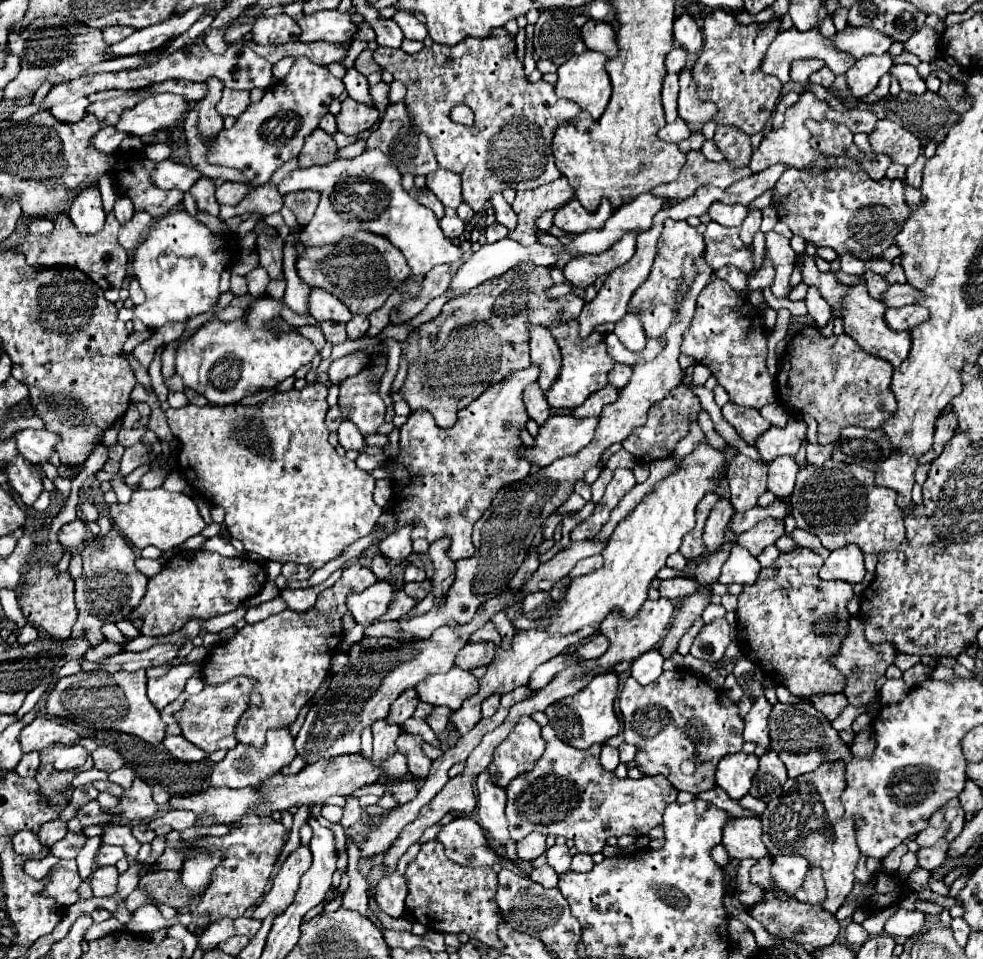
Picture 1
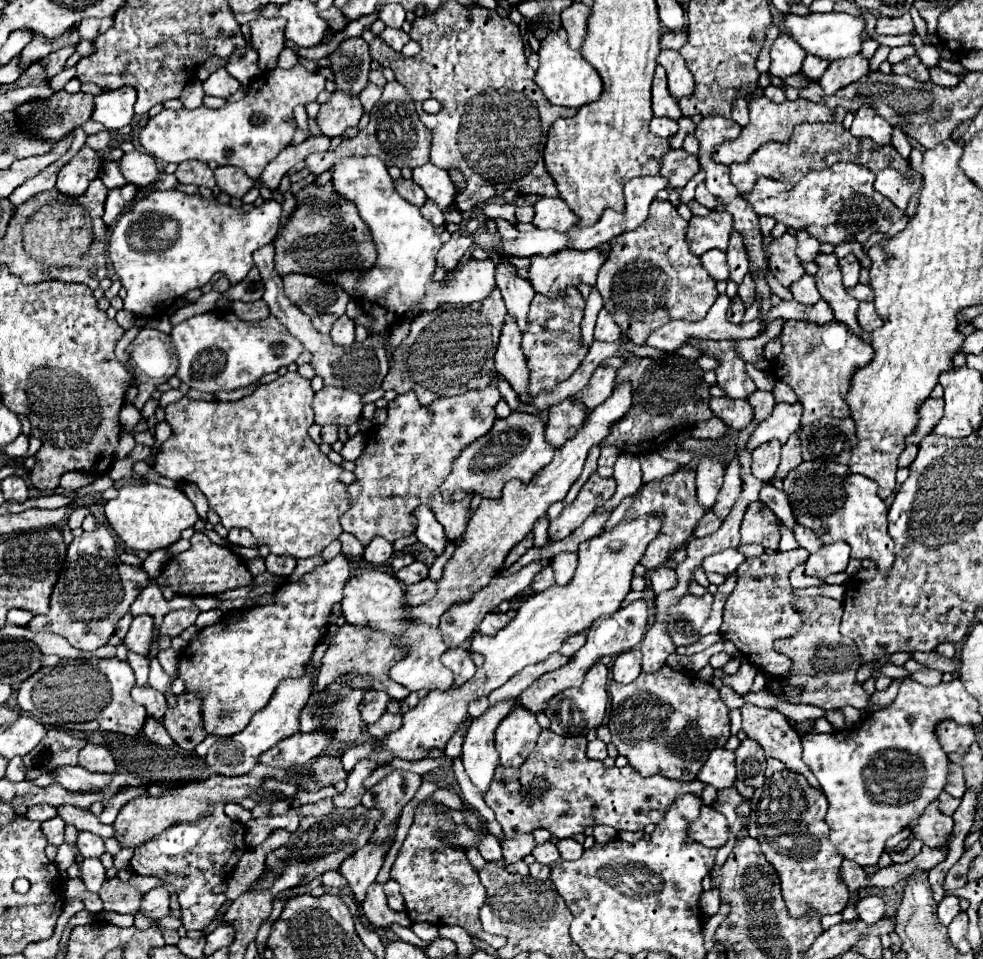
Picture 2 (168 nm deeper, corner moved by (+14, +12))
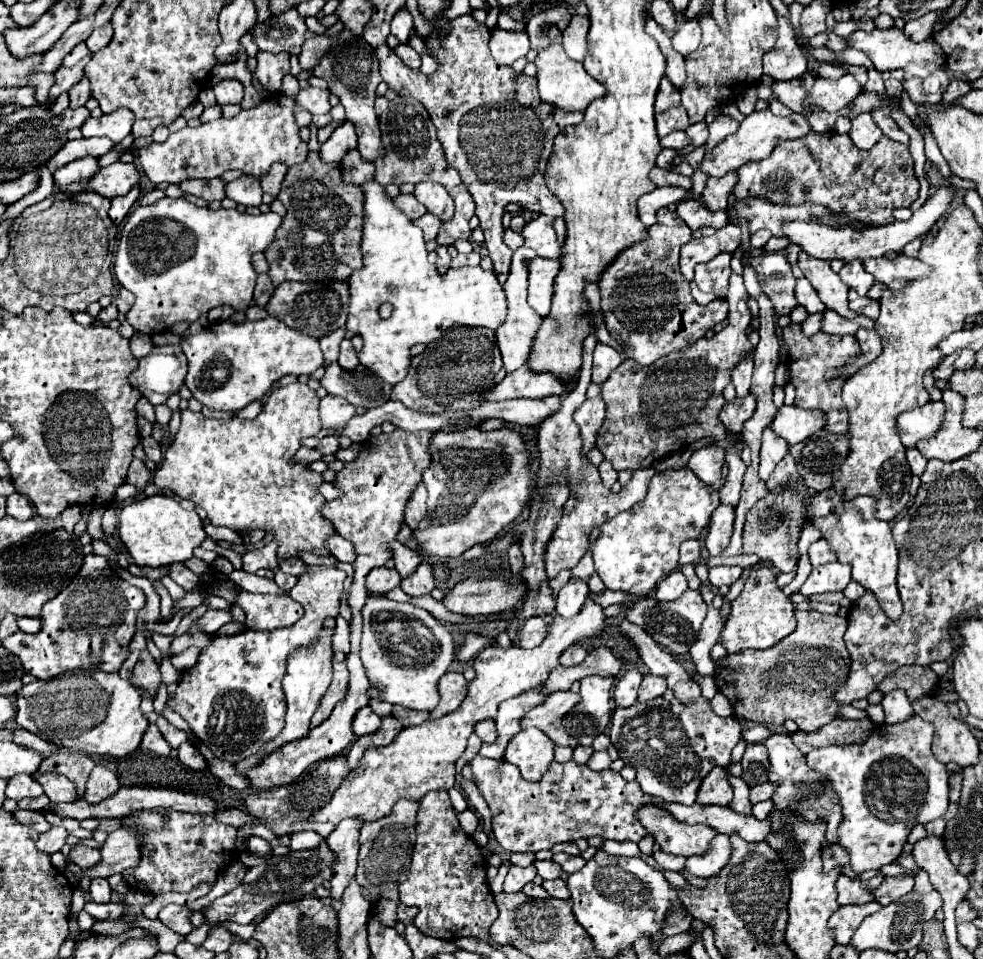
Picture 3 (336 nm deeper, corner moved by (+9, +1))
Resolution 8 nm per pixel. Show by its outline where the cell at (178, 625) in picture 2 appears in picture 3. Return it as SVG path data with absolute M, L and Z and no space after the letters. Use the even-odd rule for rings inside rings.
M209 609L201 619L197 619L197 625L209 633L209 635L215 635L219 631L219 627L227 625L231 621L231 609Z

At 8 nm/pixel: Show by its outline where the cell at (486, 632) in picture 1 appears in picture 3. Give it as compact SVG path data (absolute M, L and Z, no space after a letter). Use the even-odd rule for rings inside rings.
M531 617L521 629L519 629L519 641L521 647L525 649L533 649L541 643L541 639L545 639L545 631L549 627L549 619L547 617Z

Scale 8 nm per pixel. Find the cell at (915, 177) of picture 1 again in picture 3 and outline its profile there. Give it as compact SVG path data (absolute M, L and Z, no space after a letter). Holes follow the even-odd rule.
M877 109L877 111L871 111L871 117L873 117L873 121L877 123L877 127L889 137L889 139L893 139L893 141L899 141L899 143L905 143L905 145L909 145L909 137L899 129L899 125L891 119L891 117L887 117L881 109Z

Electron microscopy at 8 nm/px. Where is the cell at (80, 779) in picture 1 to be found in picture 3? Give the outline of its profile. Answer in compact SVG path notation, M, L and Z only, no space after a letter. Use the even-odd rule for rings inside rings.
M43 794L36 798L25 798L18 802L18 807L24 810L41 811L49 804L49 798Z

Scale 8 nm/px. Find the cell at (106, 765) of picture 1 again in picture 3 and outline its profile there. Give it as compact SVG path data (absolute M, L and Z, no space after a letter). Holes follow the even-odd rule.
M97 765L97 767L91 771L91 777L89 777L89 781L87 781L85 801L89 801L89 803L99 803L99 801L105 801L109 795L113 795L113 793L117 793L117 791L119 791L119 781L117 781L117 777L115 777L109 769Z

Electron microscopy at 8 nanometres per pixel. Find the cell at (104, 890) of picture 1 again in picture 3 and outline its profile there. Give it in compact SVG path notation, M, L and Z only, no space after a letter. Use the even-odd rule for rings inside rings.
M93 879L89 895L95 903L109 903L111 901L111 887L107 879Z

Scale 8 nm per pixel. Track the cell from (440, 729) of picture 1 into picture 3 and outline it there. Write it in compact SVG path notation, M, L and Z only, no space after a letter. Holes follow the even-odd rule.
M395 707L393 709L395 719L399 719L403 723L403 727L415 727L417 723L427 721L429 711L413 711L413 709L403 709L403 707Z

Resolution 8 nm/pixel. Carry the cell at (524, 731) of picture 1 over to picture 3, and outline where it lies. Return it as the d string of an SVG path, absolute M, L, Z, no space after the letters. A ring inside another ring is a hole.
M529 727L519 731L505 751L505 761L519 767L521 775L527 781L543 779L545 771L549 771L549 763L553 763L555 743L539 729Z

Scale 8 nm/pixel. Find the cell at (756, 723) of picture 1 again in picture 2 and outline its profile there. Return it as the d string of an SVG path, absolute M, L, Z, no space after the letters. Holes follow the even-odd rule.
M744 704L740 708L740 712L744 718L742 730L746 732L748 738L756 740L764 748L766 756L782 760L786 764L786 768L804 774L808 784L820 788L814 774L802 762L800 736L790 728L788 720L778 710Z

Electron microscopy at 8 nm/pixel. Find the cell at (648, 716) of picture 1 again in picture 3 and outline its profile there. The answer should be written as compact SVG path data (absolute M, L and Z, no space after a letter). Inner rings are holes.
M659 697L659 699L653 699L649 703L635 703L631 707L617 707L615 713L613 713L613 719L611 719L611 729L609 729L609 739L613 743L613 747L619 751L619 759L625 761L625 765L631 765L635 771L637 771L637 781L641 785L641 791L645 795L653 795L657 799L661 799L661 803L683 803L683 805L693 805L695 799L697 799L697 789L701 785L701 779L715 767L715 765L721 765L721 767L727 767L729 761L731 761L731 749L739 743L739 737L741 737L741 723L737 717L717 717L713 711L711 711L711 705L701 697L699 701L691 703L691 705L681 705L677 699L671 699L667 701L665 697Z

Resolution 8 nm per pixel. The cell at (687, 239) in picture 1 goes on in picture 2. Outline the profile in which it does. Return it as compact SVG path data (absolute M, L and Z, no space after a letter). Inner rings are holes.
M654 200L644 224L610 240L612 250L598 272L596 288L604 298L604 308L634 344L644 344L654 328L672 320L702 320L718 298L716 280L704 272L700 258L690 252L686 230L688 222L672 202Z

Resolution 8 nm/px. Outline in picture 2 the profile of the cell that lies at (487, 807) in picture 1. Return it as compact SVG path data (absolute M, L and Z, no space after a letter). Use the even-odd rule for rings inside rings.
M506 700L486 710L480 718L472 720L472 726L466 732L462 744L462 762L468 778L480 790L480 794L488 792L490 782L494 778L494 768L498 766L498 752L494 748L494 730L504 720L504 716L510 714L510 710L514 708L512 702L514 700Z

